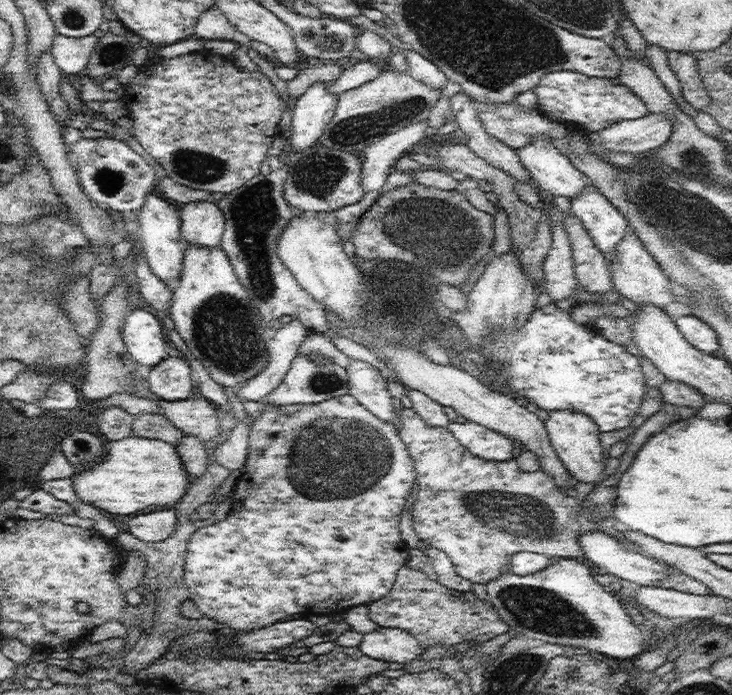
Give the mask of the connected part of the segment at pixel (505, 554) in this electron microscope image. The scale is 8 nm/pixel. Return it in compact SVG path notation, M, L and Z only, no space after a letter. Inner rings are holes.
M413 408L400 410L400 413L397 414L397 420L401 422L398 428L399 435L404 441L409 455L412 457L416 471L415 482L418 484L418 496L416 496L416 501L412 504L411 509L413 512L413 529L419 539L446 552L451 558L455 571L460 576L470 580L470 582L474 584L487 584L488 581L510 572L510 557L515 552L535 552L545 554L549 558L559 556L561 559L576 559L579 556L583 556L583 550L579 543L579 536L584 529L584 525L580 519L580 498L570 498L570 496L562 492L555 483L555 480L546 471L540 469L534 472L524 472L520 470L516 458L507 461L493 461L474 456L472 452L464 448L464 446L454 438L454 435L450 432L448 427L430 426Z

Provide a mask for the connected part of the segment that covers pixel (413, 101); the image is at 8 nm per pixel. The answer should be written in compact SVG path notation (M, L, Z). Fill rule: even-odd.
M383 70L374 80L338 97L335 115L323 130L318 144L361 155L362 150L378 142L386 133L426 122L441 93L440 88L432 88L409 73Z

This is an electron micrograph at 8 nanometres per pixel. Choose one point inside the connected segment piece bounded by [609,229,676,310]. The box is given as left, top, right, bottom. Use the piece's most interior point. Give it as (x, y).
(636, 275)

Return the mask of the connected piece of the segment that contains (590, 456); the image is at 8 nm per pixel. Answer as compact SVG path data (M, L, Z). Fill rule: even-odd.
M566 410L549 411L543 415L545 427L563 465L574 479L580 482L592 482L598 484L604 475L604 463L602 459L602 445L600 445L600 429L597 424L583 412Z

